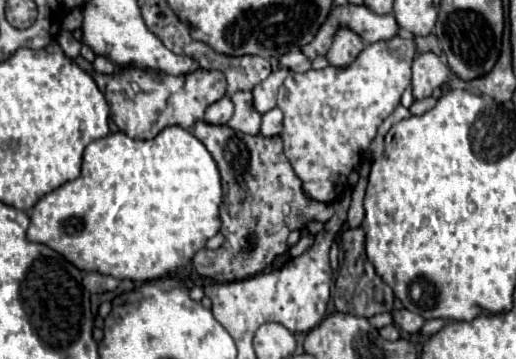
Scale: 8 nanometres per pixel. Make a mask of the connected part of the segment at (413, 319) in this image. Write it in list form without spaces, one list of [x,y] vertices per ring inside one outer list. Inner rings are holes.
[[[407,309],[395,311],[393,315],[395,315],[397,325],[399,325],[403,331],[407,331],[407,333],[419,333],[419,331],[421,331],[421,327],[425,325],[425,319],[423,319],[421,315],[411,313],[411,311],[407,311]]]

